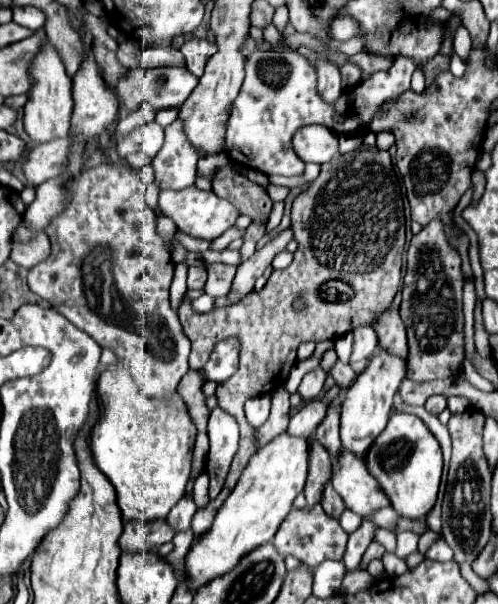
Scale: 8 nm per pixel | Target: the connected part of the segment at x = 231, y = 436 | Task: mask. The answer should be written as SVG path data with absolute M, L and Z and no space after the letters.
M215 407L209 417L209 453L205 463L205 473L209 475L209 497L217 497L223 489L229 465L237 453L239 427L237 421L225 413L221 407Z

